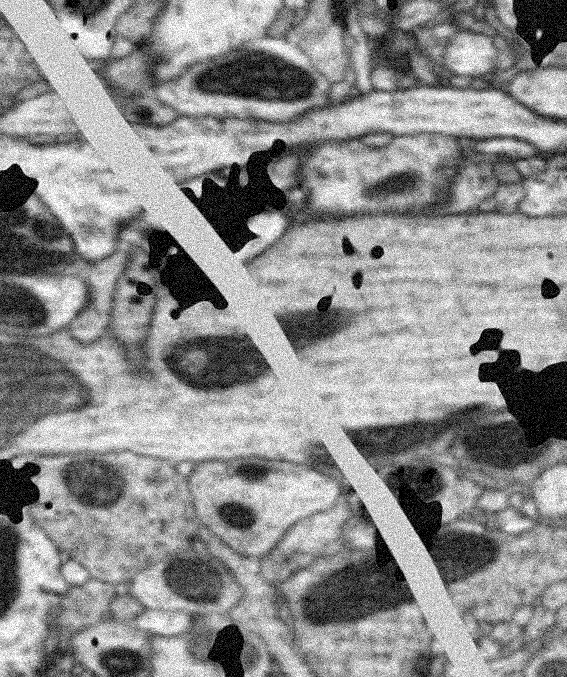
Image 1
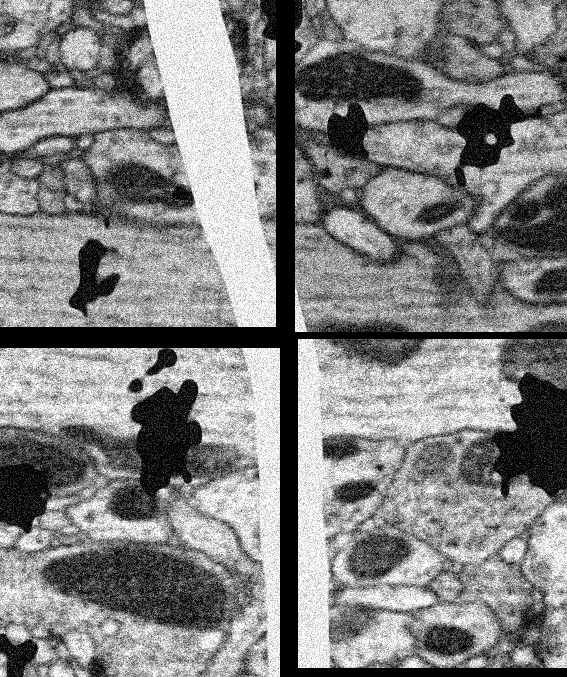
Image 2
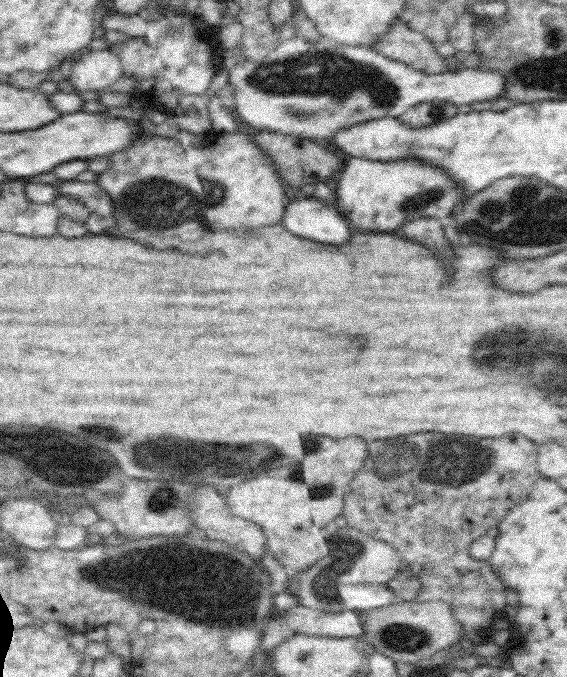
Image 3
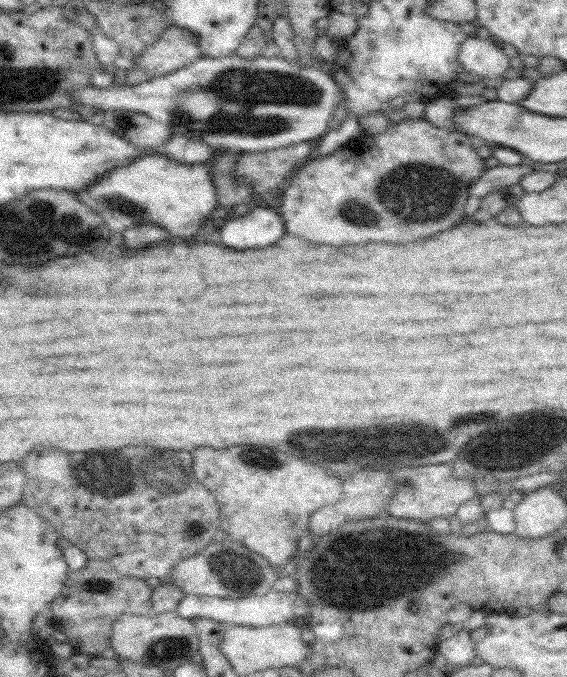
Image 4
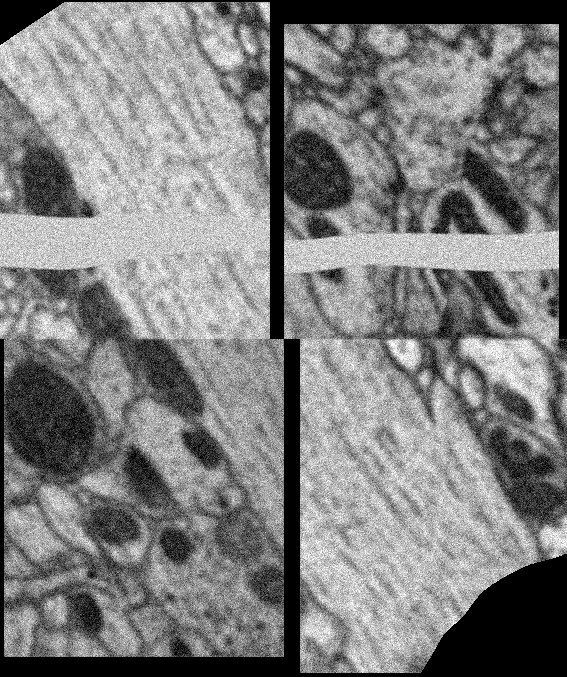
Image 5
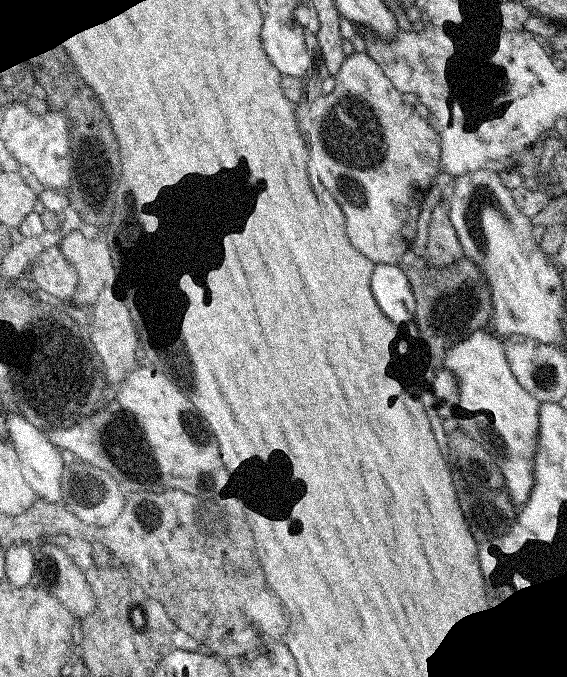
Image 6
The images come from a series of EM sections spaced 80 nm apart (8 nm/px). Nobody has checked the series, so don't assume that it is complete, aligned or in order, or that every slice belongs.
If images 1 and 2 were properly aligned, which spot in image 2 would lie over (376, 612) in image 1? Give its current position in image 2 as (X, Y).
(145, 616)

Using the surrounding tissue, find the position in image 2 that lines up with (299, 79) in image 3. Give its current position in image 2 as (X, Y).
(330, 83)

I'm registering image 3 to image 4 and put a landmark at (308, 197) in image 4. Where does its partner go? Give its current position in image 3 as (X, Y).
(254, 184)

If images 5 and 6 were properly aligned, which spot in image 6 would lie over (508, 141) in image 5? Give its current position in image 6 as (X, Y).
(537, 190)

